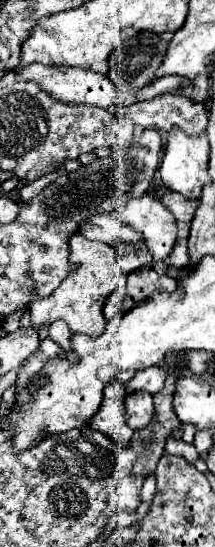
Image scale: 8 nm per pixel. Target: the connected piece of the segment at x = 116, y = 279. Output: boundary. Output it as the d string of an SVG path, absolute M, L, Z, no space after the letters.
M73 235L69 239L69 247L71 247L69 261L77 263L79 267L49 297L35 299L29 305L31 325L33 329L39 331L57 319L63 319L69 325L71 333L83 333L83 335L97 337L105 331L105 325L107 325L107 319L103 315L105 299L109 297L111 291L115 291L123 283L125 275L121 273L121 267L117 263L117 253L111 245L89 241L83 235Z

